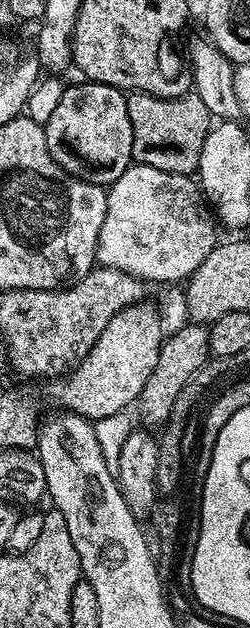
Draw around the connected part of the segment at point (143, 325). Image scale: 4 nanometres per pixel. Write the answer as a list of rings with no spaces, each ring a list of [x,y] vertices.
[[[136,303],[113,315],[89,355],[62,379],[50,382],[51,397],[59,401],[60,410],[81,415],[92,423],[102,423],[106,416],[130,410],[138,402],[141,387],[145,387],[149,375],[153,375],[153,367],[157,367],[157,355],[165,340],[160,310],[147,304]]]

